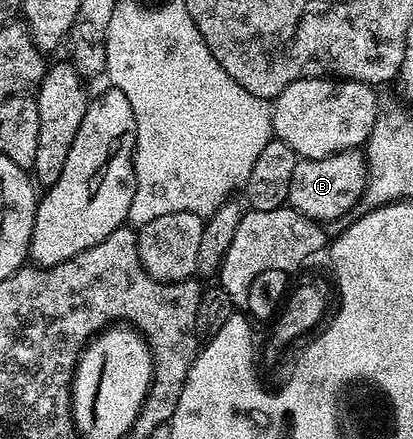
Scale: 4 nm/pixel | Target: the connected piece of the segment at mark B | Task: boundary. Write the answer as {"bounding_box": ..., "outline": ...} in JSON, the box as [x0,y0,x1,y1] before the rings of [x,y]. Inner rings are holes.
{"bounding_box":[289,149,368,223],"outline":[[[345,149],[343,153],[324,159],[299,159],[296,171],[292,171],[289,208],[319,223],[334,221],[353,210],[356,202],[362,198],[367,180],[368,162],[358,149]]]}

